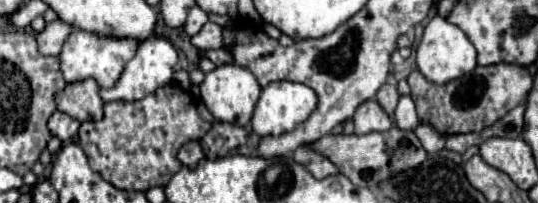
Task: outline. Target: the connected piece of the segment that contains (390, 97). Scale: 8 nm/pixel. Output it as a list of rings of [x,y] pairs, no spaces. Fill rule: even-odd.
[[[385,84],[381,86],[381,90],[377,92],[375,100],[385,108],[385,112],[389,114],[389,118],[393,120],[393,112],[395,112],[395,106],[397,106],[397,100],[399,100],[399,92],[393,84]]]

